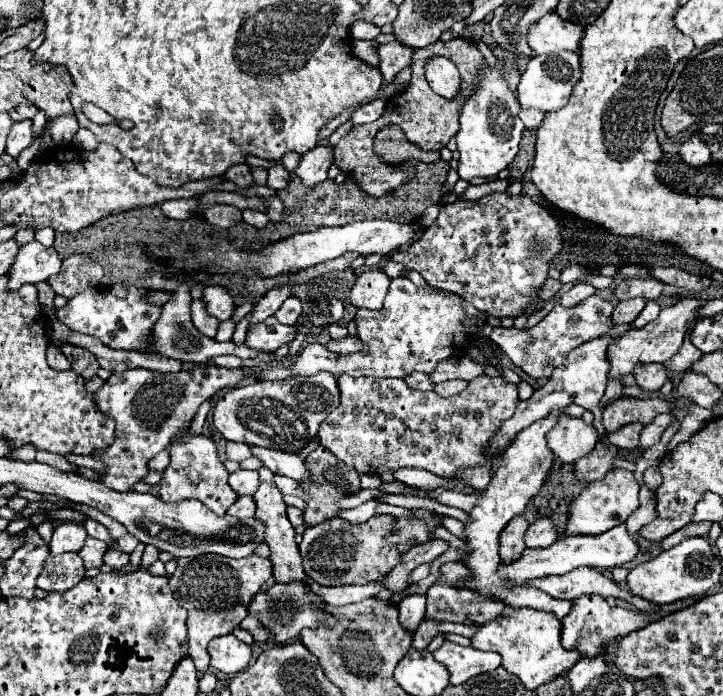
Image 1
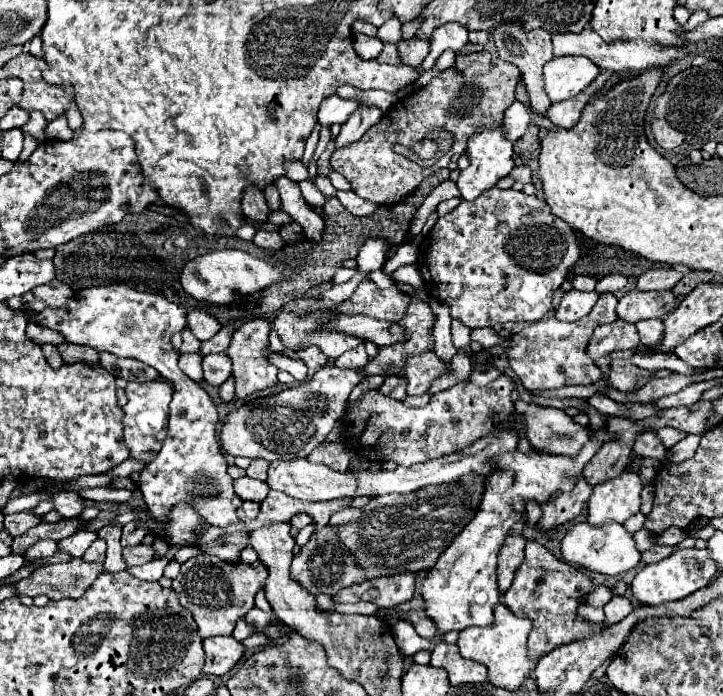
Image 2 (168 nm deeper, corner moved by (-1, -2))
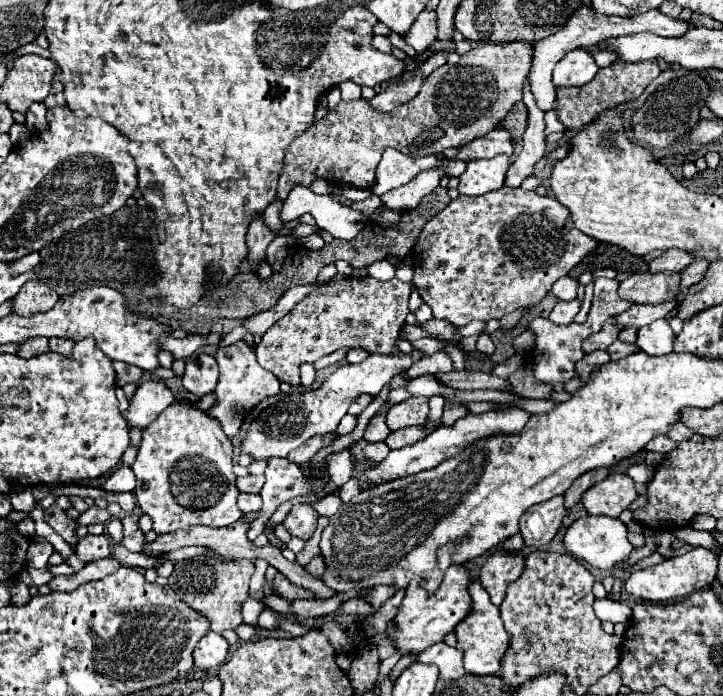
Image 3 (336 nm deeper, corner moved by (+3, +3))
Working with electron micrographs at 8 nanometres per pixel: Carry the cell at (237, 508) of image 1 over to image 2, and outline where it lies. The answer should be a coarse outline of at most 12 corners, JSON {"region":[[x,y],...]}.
{"region":[[242,502],[238,518],[250,522],[260,512],[258,502]]}

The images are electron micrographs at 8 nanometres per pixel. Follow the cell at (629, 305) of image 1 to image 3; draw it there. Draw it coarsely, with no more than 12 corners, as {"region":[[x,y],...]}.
{"region":[[634,273],[620,299],[658,305],[678,295],[680,275]]}

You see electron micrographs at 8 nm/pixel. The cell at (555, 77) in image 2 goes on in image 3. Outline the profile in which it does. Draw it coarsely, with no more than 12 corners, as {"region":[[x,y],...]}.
{"region":[[586,49],[568,51],[554,67],[554,87],[582,87],[598,65]]}

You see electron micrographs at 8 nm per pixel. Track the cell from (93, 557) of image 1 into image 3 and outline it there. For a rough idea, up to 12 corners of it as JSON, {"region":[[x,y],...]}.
{"region":[[86,535],[76,545],[84,563],[110,555],[106,535]]}

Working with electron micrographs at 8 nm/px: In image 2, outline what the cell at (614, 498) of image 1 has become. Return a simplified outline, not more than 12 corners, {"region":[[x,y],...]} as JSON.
{"region":[[636,472],[594,486],[588,522],[626,522],[640,510]]}

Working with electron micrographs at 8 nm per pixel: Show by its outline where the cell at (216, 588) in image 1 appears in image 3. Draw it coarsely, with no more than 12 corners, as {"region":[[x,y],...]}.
{"region":[[178,561],[170,587],[214,633],[242,623],[254,563]]}

